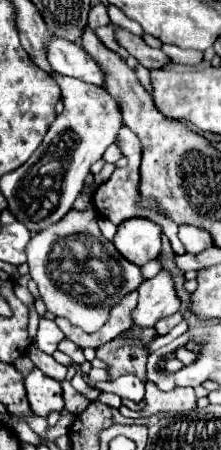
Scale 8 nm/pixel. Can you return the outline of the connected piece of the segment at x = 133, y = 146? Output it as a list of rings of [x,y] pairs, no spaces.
[[[122,126],[122,130],[120,130],[116,142],[120,144],[124,156],[128,156],[128,164],[126,164],[124,168],[116,168],[114,174],[110,176],[110,180],[104,182],[104,184],[100,184],[100,186],[96,188],[96,192],[94,192],[94,196],[92,196],[92,202],[94,202],[96,212],[98,212],[100,216],[108,218],[108,220],[114,222],[114,224],[120,224],[122,220],[128,220],[128,218],[132,218],[132,216],[150,218],[150,220],[154,220],[156,224],[162,226],[162,232],[170,238],[174,252],[176,252],[176,254],[184,254],[184,246],[182,246],[182,242],[178,240],[178,226],[174,224],[174,220],[170,220],[170,216],[162,216],[162,212],[158,212],[156,208],[142,208],[142,206],[140,206],[140,200],[142,200],[142,194],[138,192],[140,162],[142,162],[142,152],[140,152],[142,146],[140,146],[140,140],[138,140],[136,136],[132,136],[132,132],[130,132],[126,126]]]

